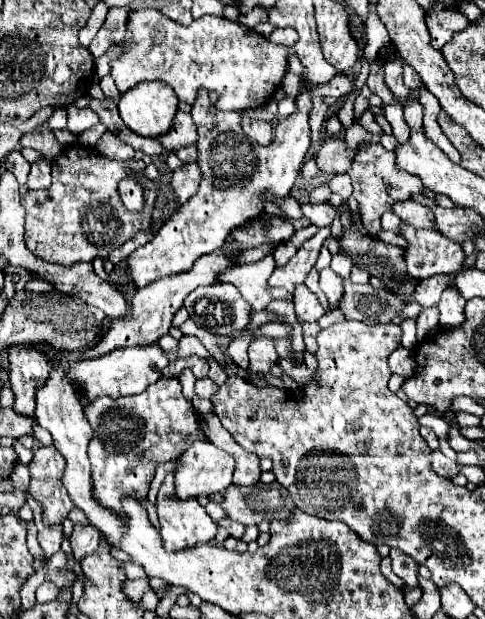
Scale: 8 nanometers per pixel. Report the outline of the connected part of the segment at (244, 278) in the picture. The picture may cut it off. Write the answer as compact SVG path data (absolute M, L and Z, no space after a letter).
M267 255L261 261L227 269L219 277L219 281L233 283L239 289L239 293L243 295L243 299L253 307L253 311L261 311L273 299L291 299L293 297L285 289L273 289L267 285L267 279L273 269L275 269L275 261L271 255Z

